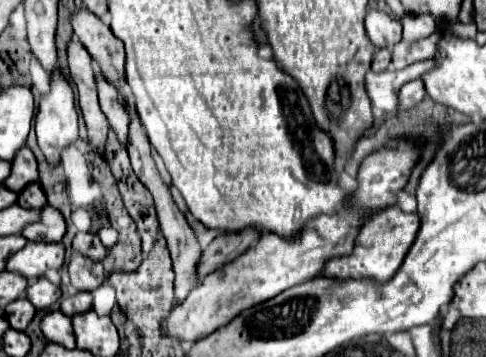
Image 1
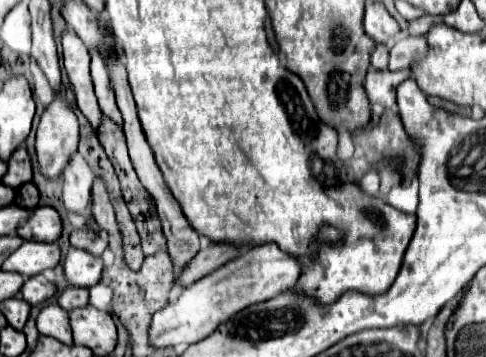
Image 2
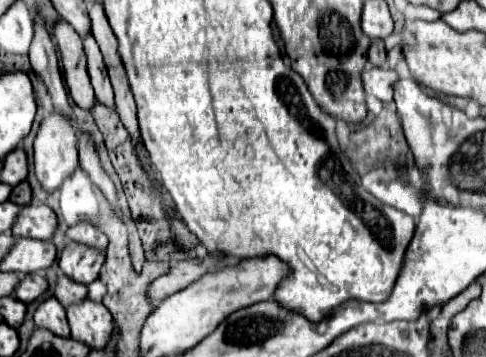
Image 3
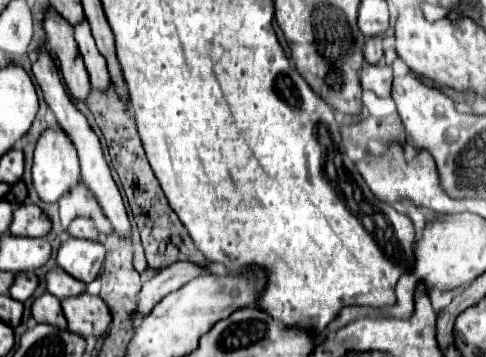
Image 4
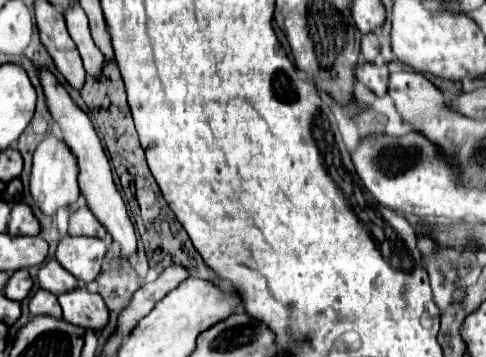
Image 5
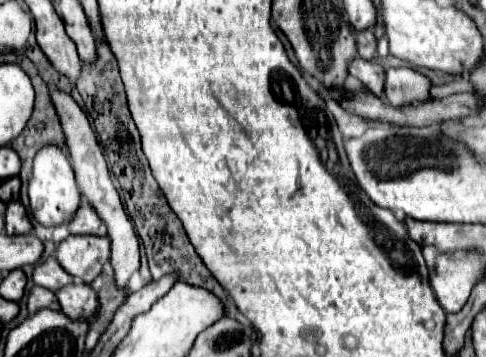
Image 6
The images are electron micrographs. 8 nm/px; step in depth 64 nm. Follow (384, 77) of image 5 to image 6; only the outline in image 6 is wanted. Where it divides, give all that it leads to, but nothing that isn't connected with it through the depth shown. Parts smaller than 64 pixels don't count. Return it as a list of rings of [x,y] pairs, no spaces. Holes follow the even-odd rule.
[[[358,42],[357,43],[357,55],[354,60],[348,64],[348,72],[352,76],[356,76],[370,92],[374,92],[376,96],[380,96],[382,88],[384,88],[384,68],[378,66],[378,64],[372,64],[372,60],[366,60],[362,56],[358,56]]]

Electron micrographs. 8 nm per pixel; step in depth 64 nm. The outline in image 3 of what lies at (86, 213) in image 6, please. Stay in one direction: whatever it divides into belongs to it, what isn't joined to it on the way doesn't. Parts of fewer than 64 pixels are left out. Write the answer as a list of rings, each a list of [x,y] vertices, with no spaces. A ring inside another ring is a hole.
[[[86,220],[70,226],[68,232],[66,232],[66,236],[70,240],[76,240],[76,242],[82,242],[82,244],[88,244],[88,246],[95,246],[100,250],[105,250],[109,242],[106,235],[102,234],[96,226],[92,226]]]

